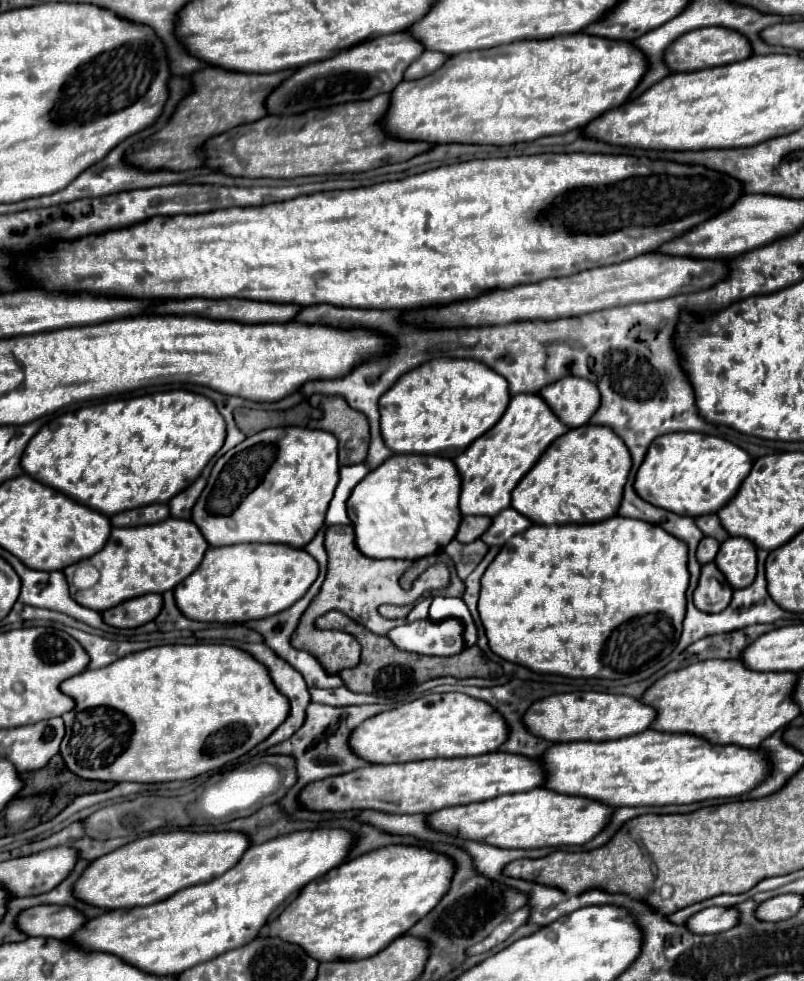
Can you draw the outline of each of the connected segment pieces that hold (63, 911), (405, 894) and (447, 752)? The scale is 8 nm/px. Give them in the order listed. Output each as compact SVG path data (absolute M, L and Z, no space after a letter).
M39 905L25 909L17 915L15 925L27 937L53 937L53 939L67 939L77 929L81 929L85 917L75 911L73 907L61 905Z
M405 845L381 847L307 883L283 913L263 927L259 937L279 937L301 945L317 961L371 957L439 903L453 871L455 865L445 855Z
M463 693L425 695L417 701L399 705L369 717L351 733L351 749L367 763L407 763L437 757L467 757L497 751L507 739L507 725L491 705Z

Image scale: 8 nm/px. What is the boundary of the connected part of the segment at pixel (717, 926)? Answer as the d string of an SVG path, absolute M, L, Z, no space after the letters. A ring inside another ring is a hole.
M707 907L705 911L699 911L689 917L687 929L697 935L709 935L709 933L721 933L737 923L737 909L733 907Z

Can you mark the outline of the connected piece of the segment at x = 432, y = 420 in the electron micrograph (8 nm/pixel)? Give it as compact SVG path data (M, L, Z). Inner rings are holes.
M475 359L427 361L411 369L411 373L399 377L399 381L381 397L379 413L381 413L381 429L385 445L393 453L431 453L451 459L457 453L463 453L477 437L481 437L501 419L501 415L509 405L509 399L511 395L507 389L507 381L481 361Z

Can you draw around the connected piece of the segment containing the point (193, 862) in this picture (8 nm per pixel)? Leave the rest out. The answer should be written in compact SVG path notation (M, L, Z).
M235 831L151 833L91 861L75 881L73 895L83 903L101 909L145 907L159 903L185 887L207 883L223 875L241 859L247 847L247 837Z

